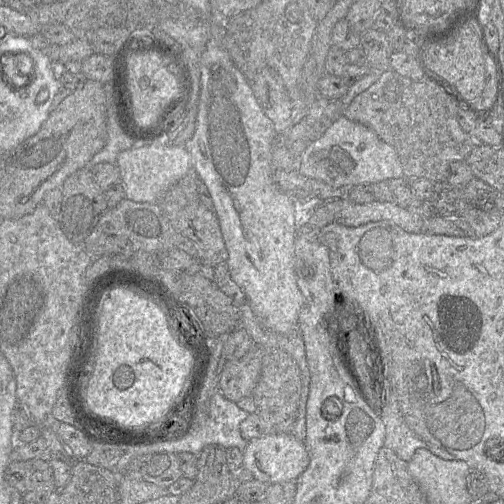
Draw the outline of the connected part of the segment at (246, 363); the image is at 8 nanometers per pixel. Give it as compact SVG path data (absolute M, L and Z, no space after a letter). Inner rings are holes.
M254 346L239 360L224 363L219 379L219 391L228 400L237 403L252 396L260 377L262 349Z

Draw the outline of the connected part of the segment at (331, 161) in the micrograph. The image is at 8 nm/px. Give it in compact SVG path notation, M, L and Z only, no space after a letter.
M344 115L339 116L319 139L308 145L301 156L299 173L336 188L350 188L403 177L395 148L370 128Z

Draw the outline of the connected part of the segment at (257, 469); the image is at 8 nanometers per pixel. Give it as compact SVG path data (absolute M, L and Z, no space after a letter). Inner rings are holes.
M266 434L248 441L243 451L243 467L248 469L254 479L266 484L296 481L309 464L309 455L304 442L299 441L292 434Z

